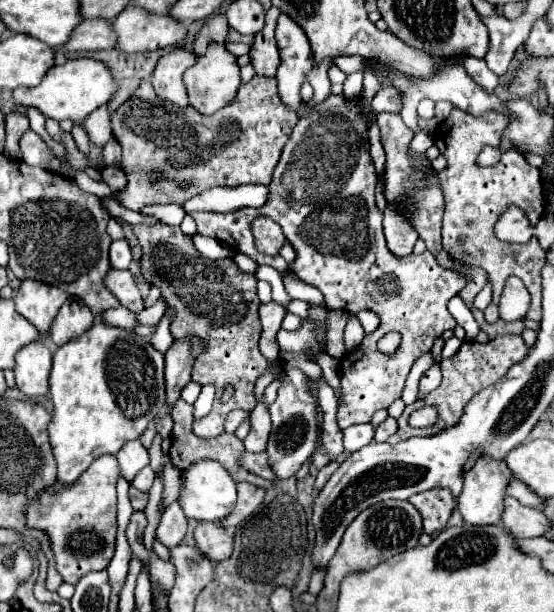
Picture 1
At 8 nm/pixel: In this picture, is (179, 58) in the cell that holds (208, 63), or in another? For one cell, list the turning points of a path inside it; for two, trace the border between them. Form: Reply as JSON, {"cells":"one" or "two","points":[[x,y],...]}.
{"cells":"two","points":[[188,105],[188,92],[183,80],[183,74],[187,71],[187,68],[189,68],[189,66],[195,64],[198,55]]}

